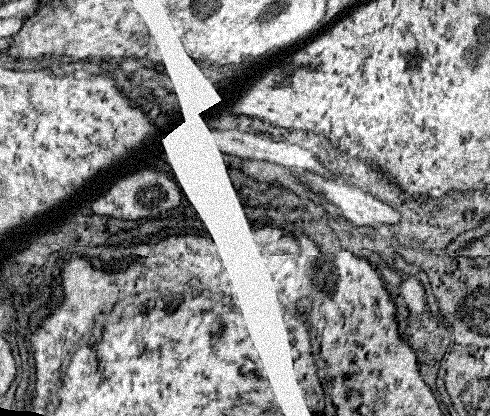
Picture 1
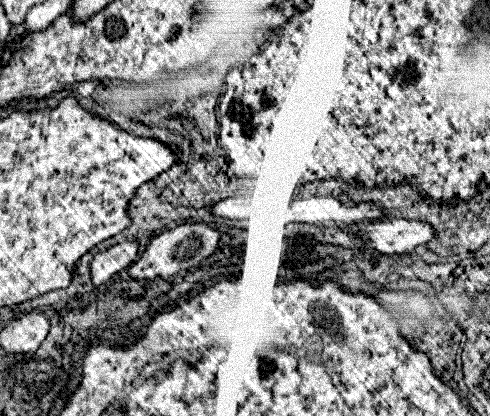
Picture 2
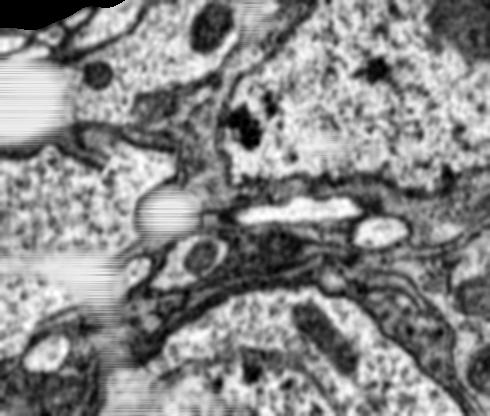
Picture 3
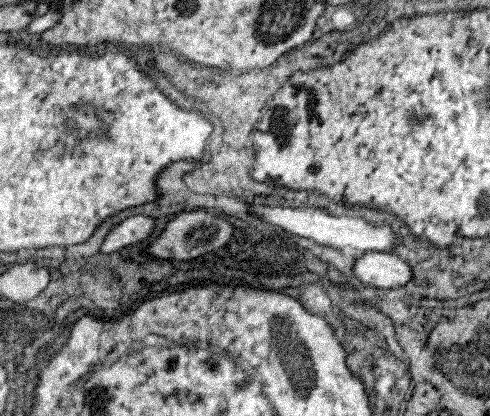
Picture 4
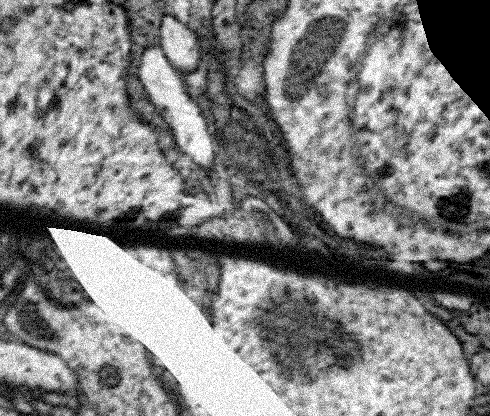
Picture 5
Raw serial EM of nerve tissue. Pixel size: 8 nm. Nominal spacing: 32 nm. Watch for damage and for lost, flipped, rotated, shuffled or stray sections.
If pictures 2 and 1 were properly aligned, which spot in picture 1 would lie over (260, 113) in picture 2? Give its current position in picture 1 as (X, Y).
(305, 72)

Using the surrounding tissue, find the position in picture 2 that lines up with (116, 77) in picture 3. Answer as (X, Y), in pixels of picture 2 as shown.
(130, 29)

